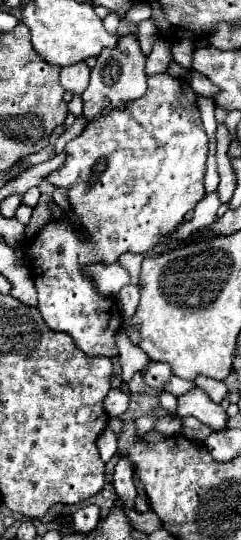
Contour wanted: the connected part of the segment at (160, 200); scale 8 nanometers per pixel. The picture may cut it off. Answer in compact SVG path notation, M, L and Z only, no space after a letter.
M156 74L148 77L146 94L138 100L134 100L134 104L128 104L122 112L110 112L110 116L106 116L106 120L102 120L100 126L94 126L94 128L86 128L78 138L70 140L64 148L64 154L66 154L66 160L64 164L54 170L52 174L46 176L46 180L52 184L52 186L58 186L58 188L66 188L68 192L68 202L70 202L70 210L66 212L66 220L52 220L48 222L46 226L42 226L36 236L30 240L30 246L28 246L27 257L32 261L31 266L34 273L35 287L38 297L38 309L44 322L52 328L52 330L58 330L58 332L66 332L72 336L74 344L86 354L86 356L106 356L106 358L112 358L112 356L118 356L118 346L116 346L116 332L122 328L122 314L116 306L116 300L110 298L110 296L100 296L94 282L84 274L84 268L90 266L90 264L114 264L124 252L132 252L132 254L146 254L150 252L162 238L166 238L168 234L172 234L176 230L176 226L182 222L184 214L188 210L192 210L198 200L204 196L204 174L206 174L206 158L208 158L208 136L202 128L202 120L200 120L200 110L196 106L196 94L194 90L190 88L190 84L186 80L180 80L180 78L174 78L174 76L162 76L162 74Z

